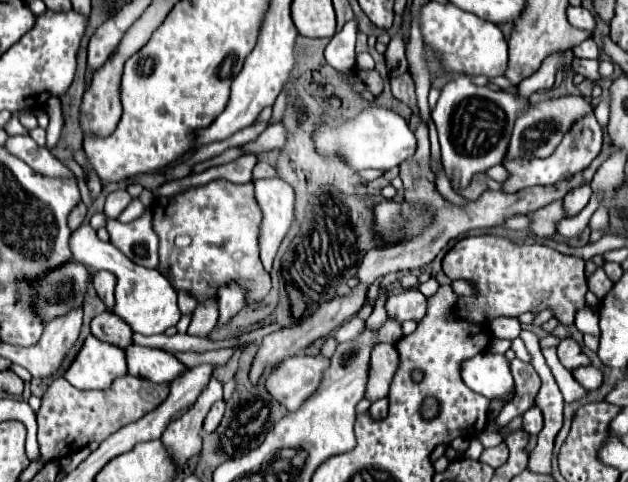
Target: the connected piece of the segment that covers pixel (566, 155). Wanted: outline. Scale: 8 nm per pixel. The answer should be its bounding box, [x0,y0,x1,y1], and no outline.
[501,113,603,193]

